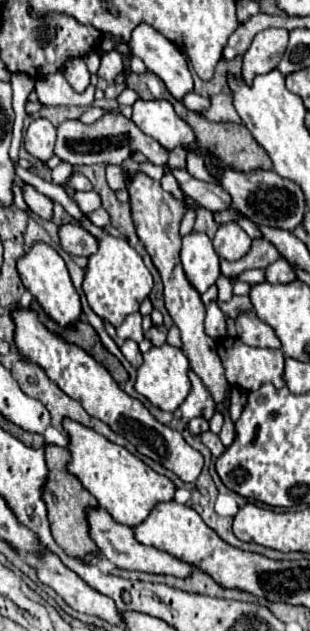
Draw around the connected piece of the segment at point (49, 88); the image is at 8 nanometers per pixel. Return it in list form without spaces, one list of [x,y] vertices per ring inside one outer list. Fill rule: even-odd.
[[[61,71],[41,77],[35,83],[35,91],[39,97],[39,103],[43,105],[79,105],[79,107],[90,106],[95,98],[95,87],[89,85],[83,93],[77,93]]]

